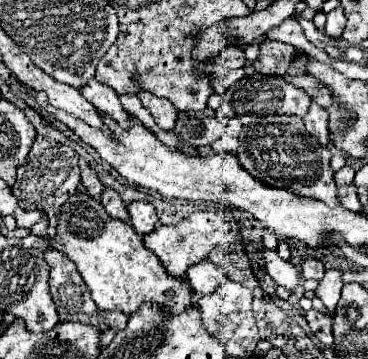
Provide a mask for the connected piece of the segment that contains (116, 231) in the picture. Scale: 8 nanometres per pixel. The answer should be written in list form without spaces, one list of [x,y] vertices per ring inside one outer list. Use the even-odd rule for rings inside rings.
[[[75,193],[75,197],[63,205],[63,215],[59,217],[57,235],[51,239],[51,247],[65,253],[77,265],[93,301],[103,311],[131,315],[137,313],[143,303],[155,303],[161,311],[165,309],[167,313],[177,315],[193,305],[193,287],[189,281],[171,279],[159,257],[143,247],[143,239],[139,239],[133,227],[109,217],[103,205],[87,193]]]

